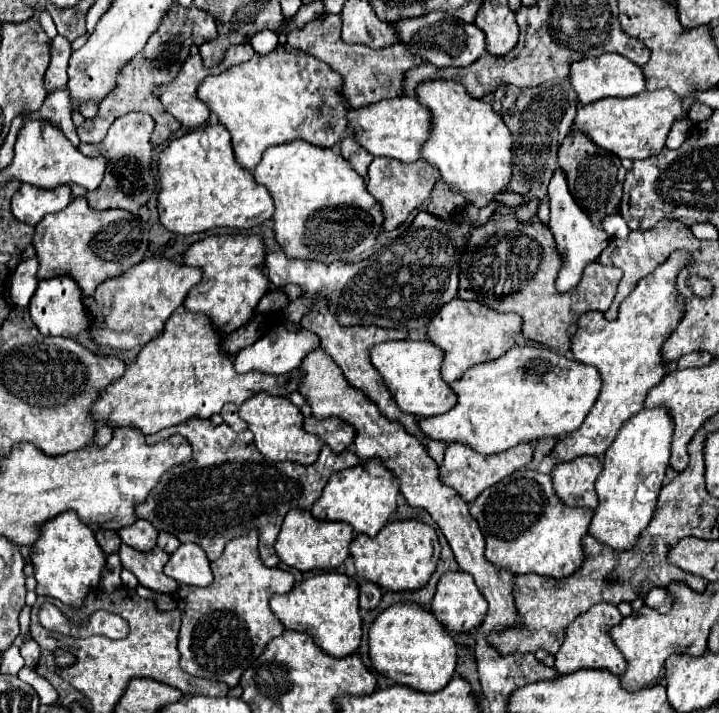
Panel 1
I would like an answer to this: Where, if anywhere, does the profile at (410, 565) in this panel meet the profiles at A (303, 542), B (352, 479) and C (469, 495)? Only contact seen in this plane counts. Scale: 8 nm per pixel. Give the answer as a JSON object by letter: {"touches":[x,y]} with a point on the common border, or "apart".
{"A":{"touches":[349,546]},"B":{"touches":[378,531]},"C":"apart"}

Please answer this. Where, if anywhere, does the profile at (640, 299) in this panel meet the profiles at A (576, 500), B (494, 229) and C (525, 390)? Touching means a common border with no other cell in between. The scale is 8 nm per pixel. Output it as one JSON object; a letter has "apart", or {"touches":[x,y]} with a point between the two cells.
{"A":{"touches":[579,456]},"B":{"touches":[577,322]},"C":{"touches":[596,397]}}

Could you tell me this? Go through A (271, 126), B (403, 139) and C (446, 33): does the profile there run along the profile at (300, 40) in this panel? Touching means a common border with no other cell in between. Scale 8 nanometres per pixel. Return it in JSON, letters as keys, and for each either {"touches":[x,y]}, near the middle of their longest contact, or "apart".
{"A":{"touches":[326,64]},"B":{"touches":[376,102]},"C":{"touches":[412,52]}}

